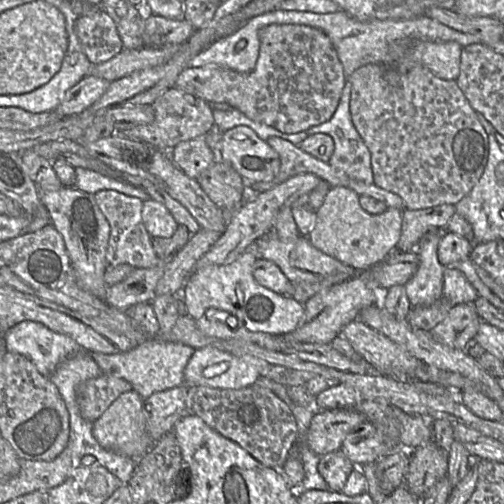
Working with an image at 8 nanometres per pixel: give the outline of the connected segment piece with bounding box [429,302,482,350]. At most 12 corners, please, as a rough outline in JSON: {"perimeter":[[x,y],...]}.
{"perimeter":[[474,302],[454,306],[429,333],[464,350],[481,322]]}

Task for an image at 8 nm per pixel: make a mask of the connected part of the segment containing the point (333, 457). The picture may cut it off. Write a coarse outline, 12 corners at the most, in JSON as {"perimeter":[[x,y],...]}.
{"perimeter":[[340,449],[322,455],[318,472],[341,492],[355,465]]}

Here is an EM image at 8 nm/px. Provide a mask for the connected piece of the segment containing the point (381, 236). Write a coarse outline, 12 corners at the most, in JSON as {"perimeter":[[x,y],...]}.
{"perimeter":[[333,186],[307,238],[357,271],[383,262],[402,212],[370,214]]}

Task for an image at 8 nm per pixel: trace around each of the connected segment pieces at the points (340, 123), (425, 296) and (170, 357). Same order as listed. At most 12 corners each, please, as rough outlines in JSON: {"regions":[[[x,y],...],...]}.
{"regions":[[[347,78],[331,119],[305,132],[329,135],[329,165],[372,184],[371,154],[351,120]],[[444,232],[415,249],[419,264],[404,285],[411,308],[442,297],[444,266],[437,256]],[[150,339],[125,353],[91,353],[102,373],[145,401],[184,384],[194,350]]]}

